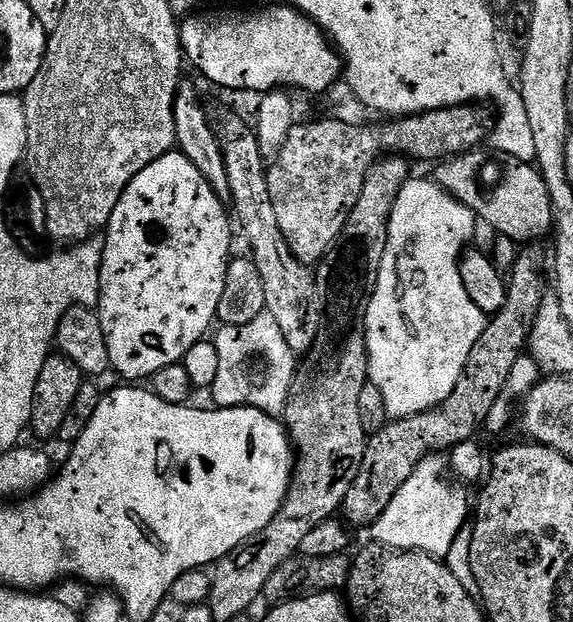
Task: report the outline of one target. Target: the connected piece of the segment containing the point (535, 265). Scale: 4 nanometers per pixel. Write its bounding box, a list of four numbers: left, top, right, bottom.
[341,246,549,529]

